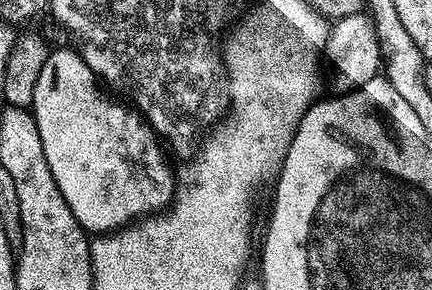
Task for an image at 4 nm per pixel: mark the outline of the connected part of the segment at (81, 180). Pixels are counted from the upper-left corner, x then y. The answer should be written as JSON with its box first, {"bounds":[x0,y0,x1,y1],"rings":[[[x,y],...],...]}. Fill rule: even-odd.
{"bounds":[31,48,175,236],"rings":[[[53,48],[47,56],[47,64],[43,64],[43,72],[39,72],[31,107],[39,128],[39,140],[43,140],[47,168],[51,168],[51,176],[55,176],[55,184],[59,192],[63,192],[63,200],[67,200],[67,208],[74,214],[75,220],[93,236],[105,236],[138,220],[161,214],[172,203],[175,193],[175,181],[165,163],[159,135],[136,109],[130,108],[124,101],[121,103],[108,98],[104,92],[92,68],[76,49]]]}

